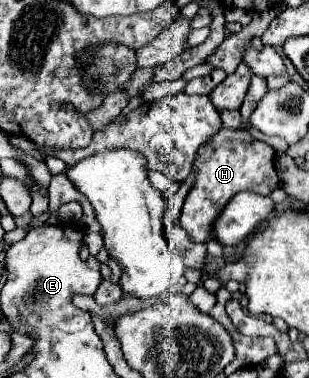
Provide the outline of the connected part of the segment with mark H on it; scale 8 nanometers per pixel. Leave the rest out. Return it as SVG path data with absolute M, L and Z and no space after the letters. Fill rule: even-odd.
M220 129L216 135L206 141L192 163L194 169L194 183L184 199L180 225L186 229L192 239L200 239L200 243L206 243L212 239L212 219L220 215L224 205L240 191L254 191L260 195L270 195L272 189L280 185L276 175L276 163L274 163L274 149L248 135L246 131L234 131L234 129Z

